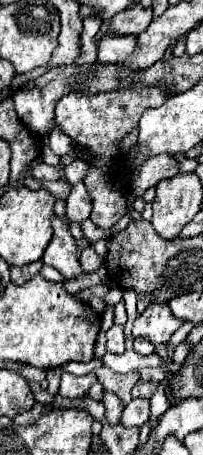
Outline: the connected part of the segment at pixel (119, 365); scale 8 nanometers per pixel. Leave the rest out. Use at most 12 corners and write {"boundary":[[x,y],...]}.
{"boundary":[[133,349],[106,352],[103,364],[126,374],[143,367],[167,369],[172,374],[183,364],[165,364],[157,354],[141,356]]}

